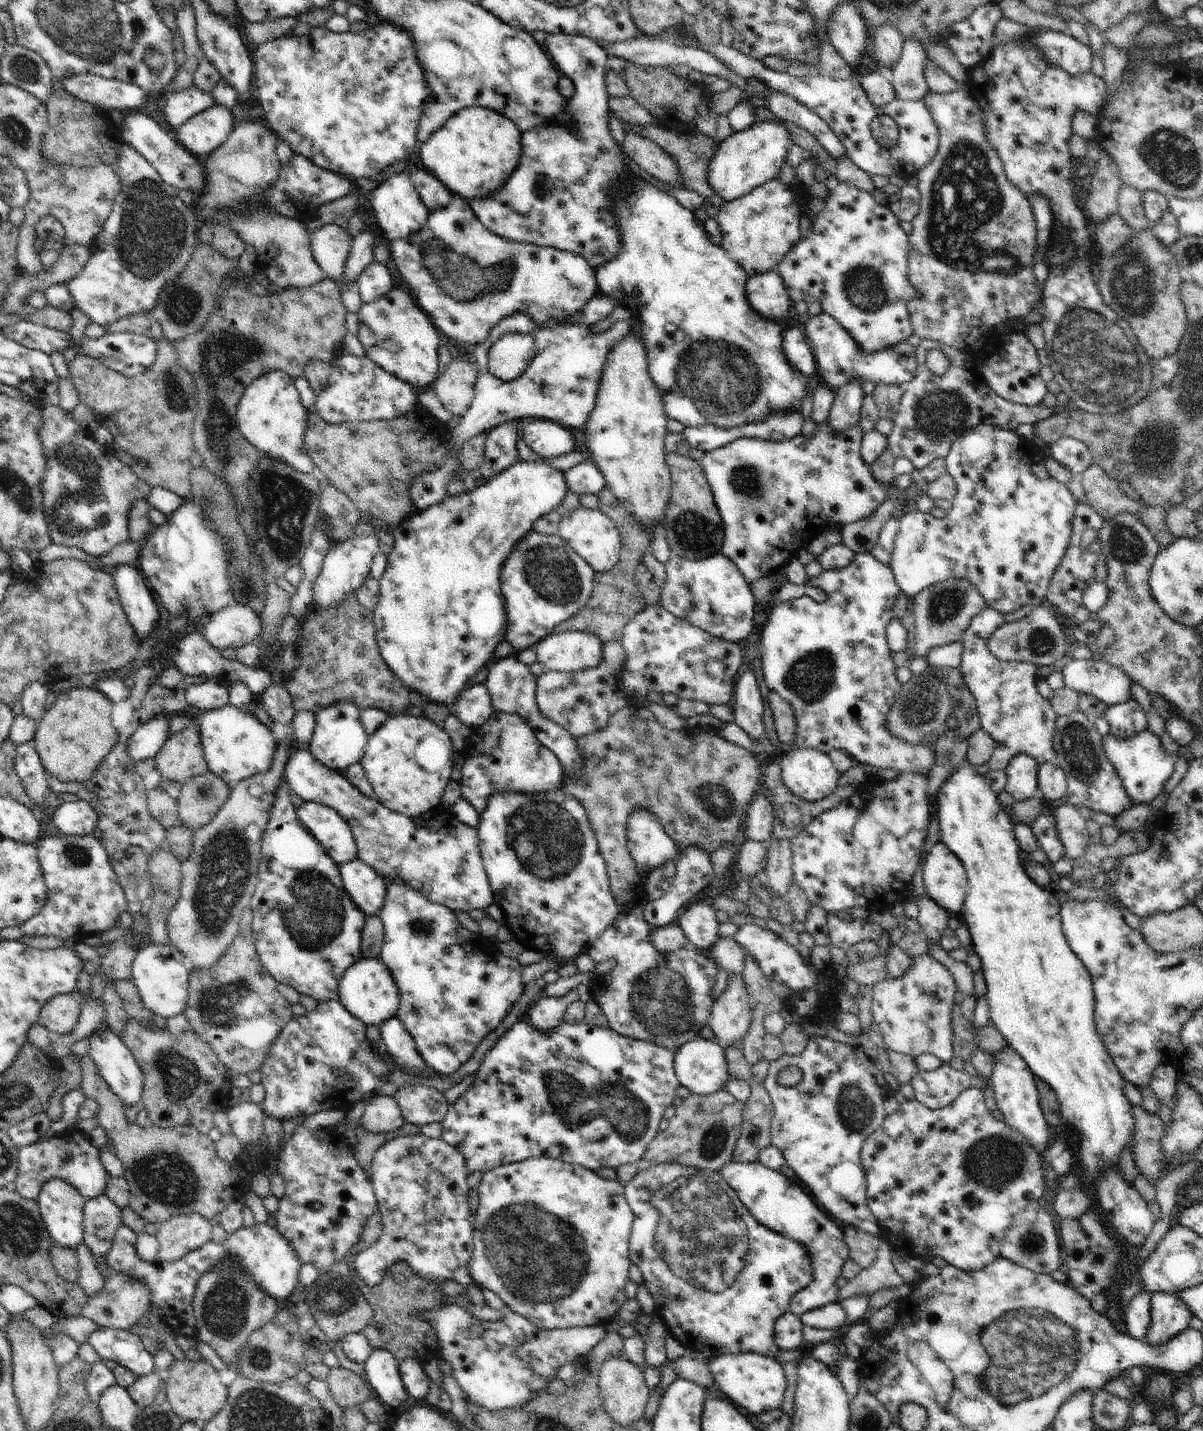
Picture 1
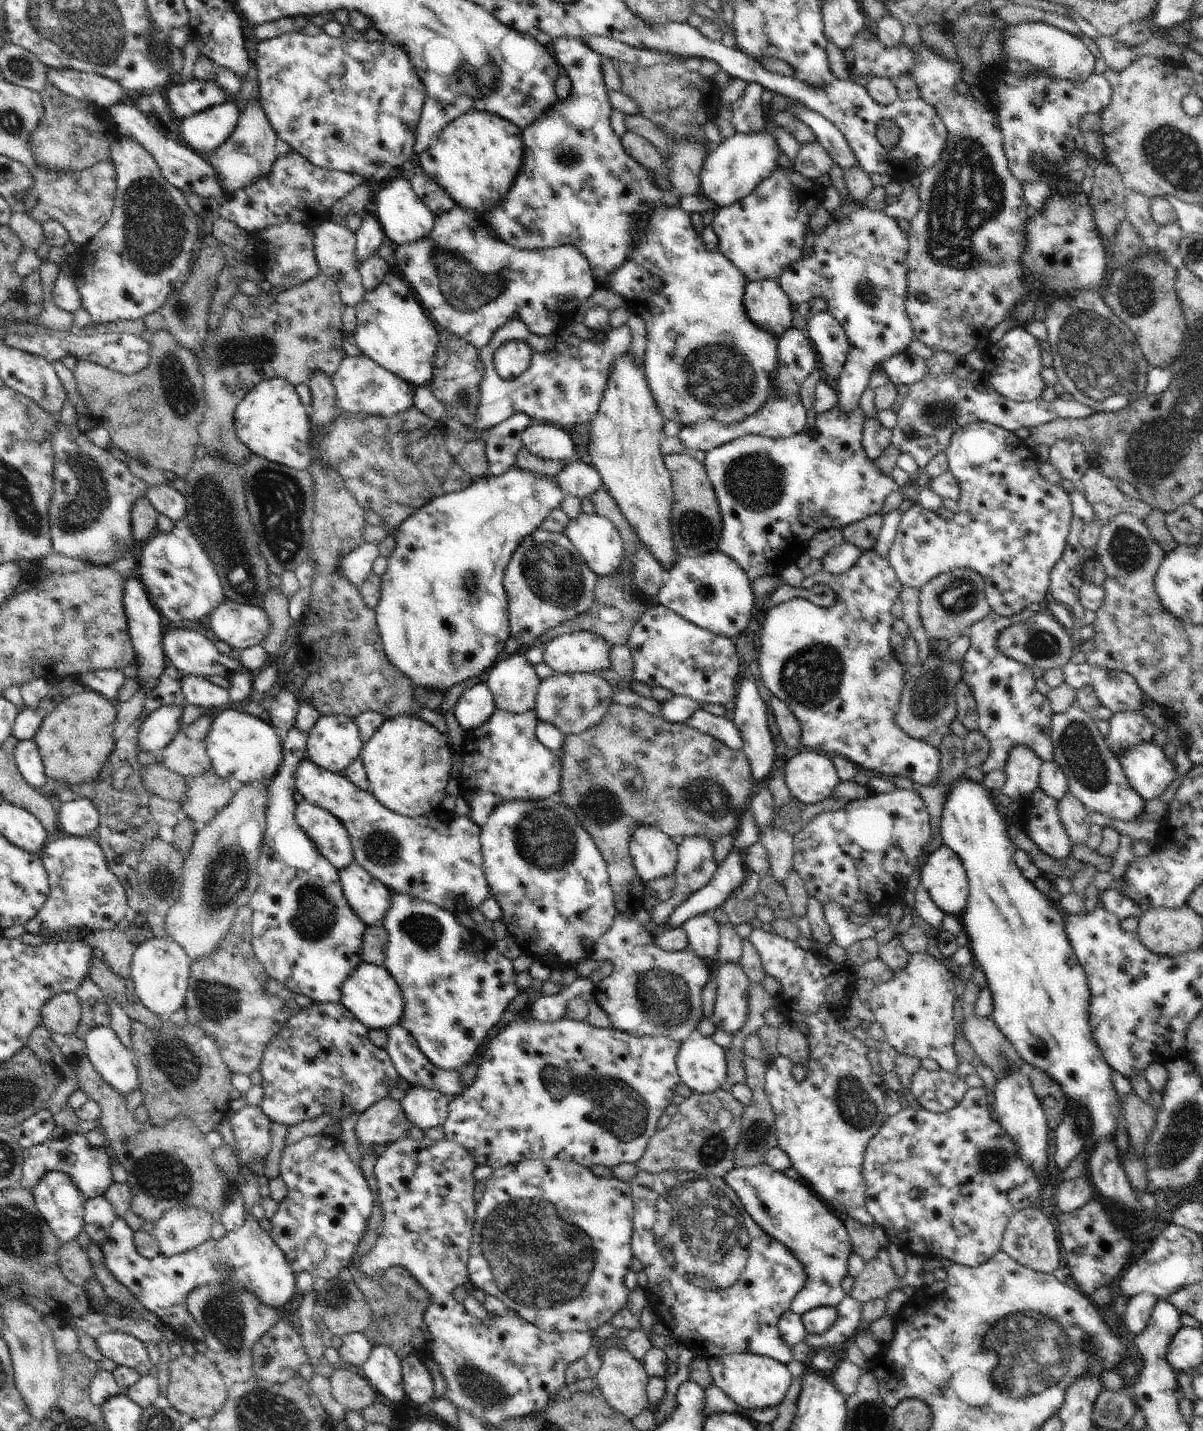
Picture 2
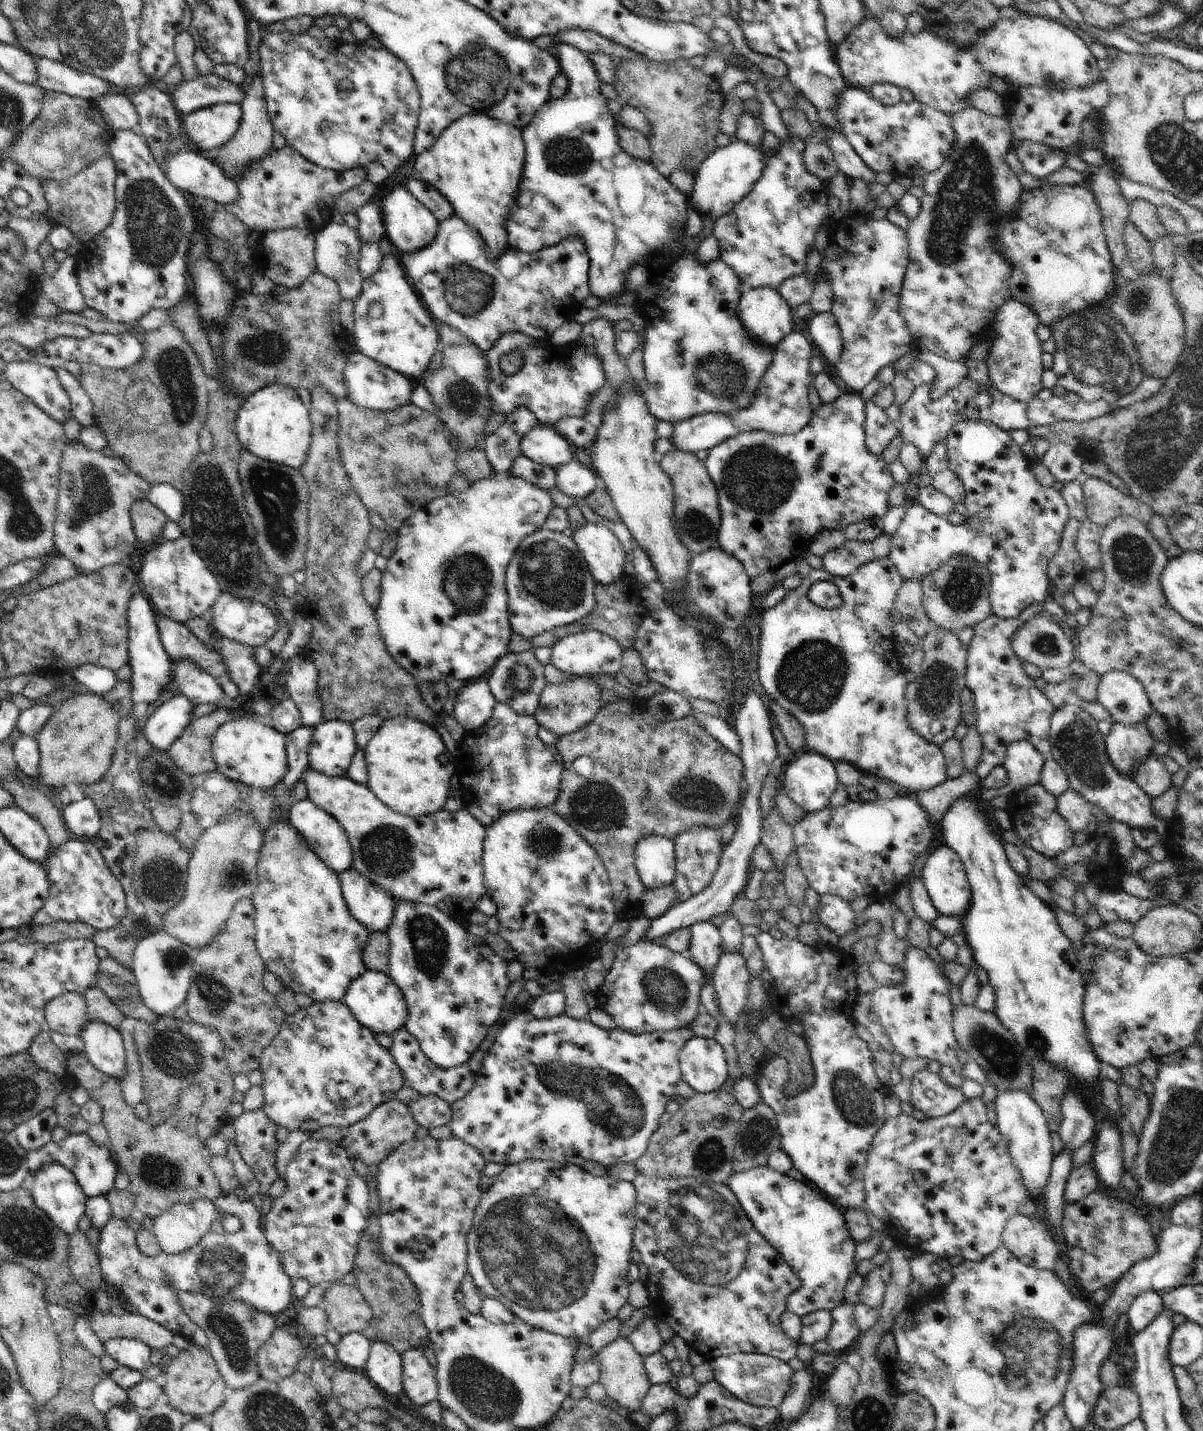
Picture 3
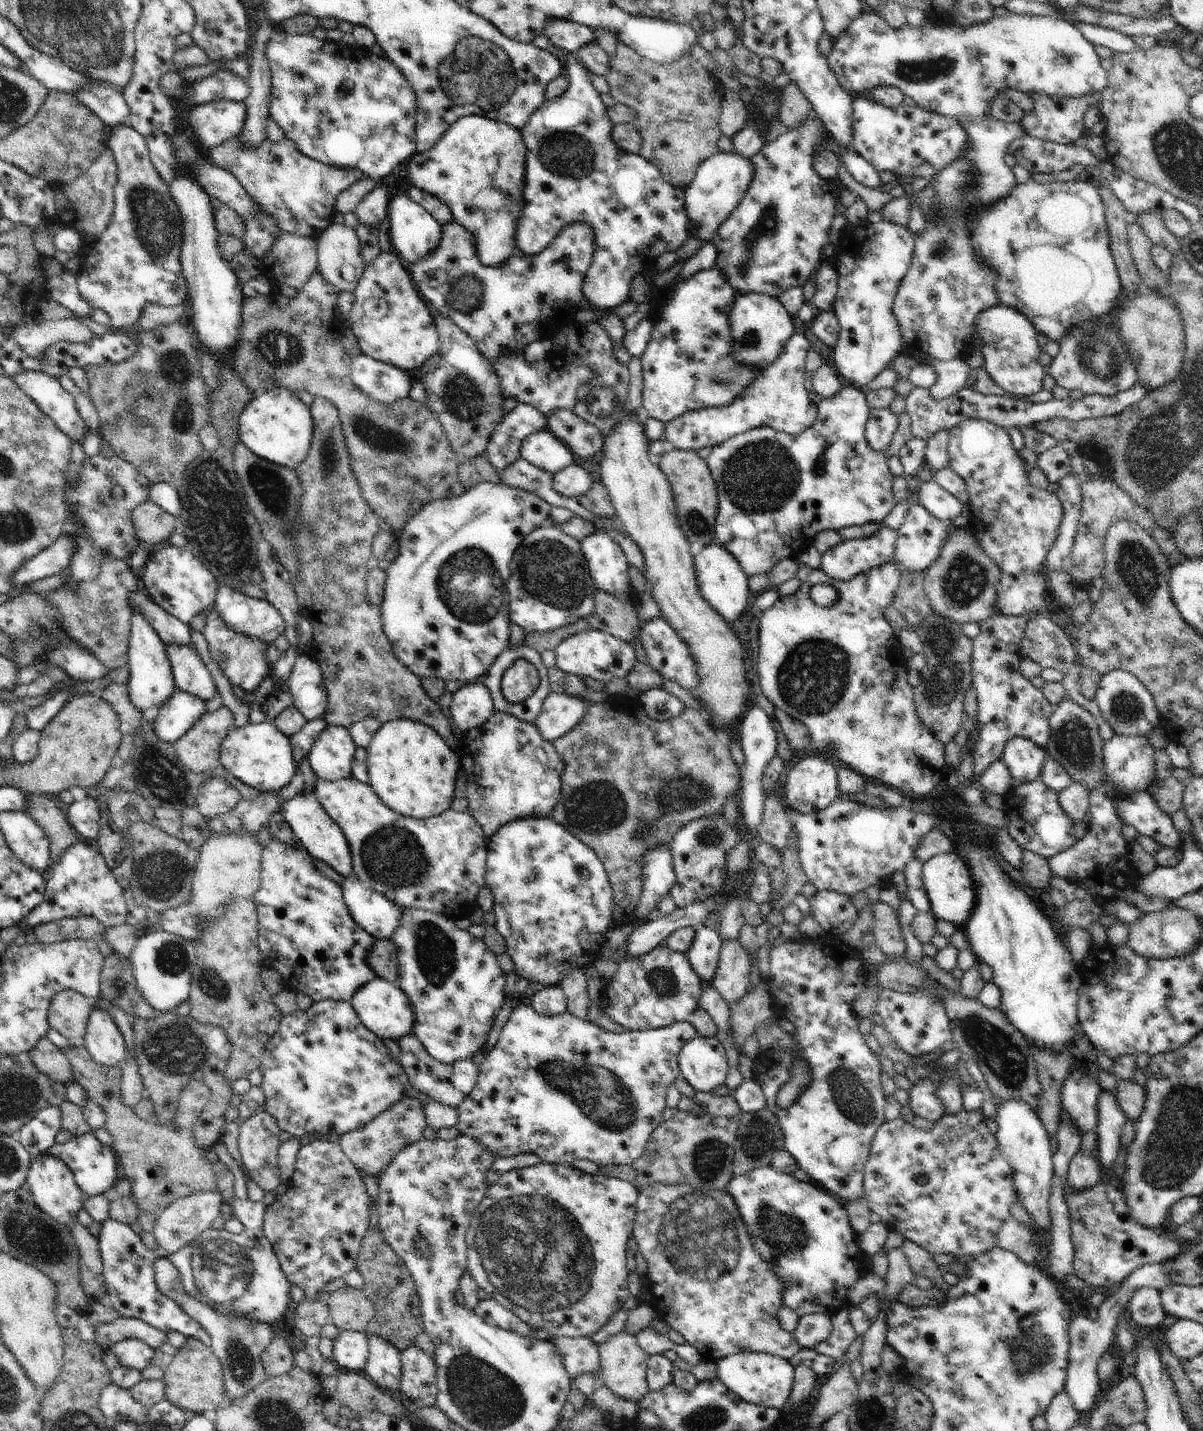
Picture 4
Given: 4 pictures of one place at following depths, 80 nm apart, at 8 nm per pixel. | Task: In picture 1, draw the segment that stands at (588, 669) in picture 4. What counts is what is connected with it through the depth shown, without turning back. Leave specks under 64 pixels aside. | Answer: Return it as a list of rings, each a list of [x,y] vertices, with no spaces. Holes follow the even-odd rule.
[[[585,631],[551,633],[534,647],[536,660],[548,671],[576,672],[603,662],[603,643]]]

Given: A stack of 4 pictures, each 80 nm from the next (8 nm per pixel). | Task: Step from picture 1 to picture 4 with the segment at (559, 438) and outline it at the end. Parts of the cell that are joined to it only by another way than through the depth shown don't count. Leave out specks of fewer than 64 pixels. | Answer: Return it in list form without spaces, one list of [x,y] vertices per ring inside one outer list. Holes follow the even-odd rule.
[[[546,429],[533,432],[523,440],[520,457],[554,475],[576,462],[570,448]]]

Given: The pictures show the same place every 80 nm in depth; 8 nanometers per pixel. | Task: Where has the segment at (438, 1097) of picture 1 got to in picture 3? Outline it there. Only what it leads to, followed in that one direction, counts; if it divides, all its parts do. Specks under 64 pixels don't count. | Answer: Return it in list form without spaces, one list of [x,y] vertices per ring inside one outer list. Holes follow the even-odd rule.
[[[420,1095],[409,1104],[409,1109],[419,1126],[429,1130],[436,1126],[446,1126],[452,1120],[451,1104],[436,1095]]]

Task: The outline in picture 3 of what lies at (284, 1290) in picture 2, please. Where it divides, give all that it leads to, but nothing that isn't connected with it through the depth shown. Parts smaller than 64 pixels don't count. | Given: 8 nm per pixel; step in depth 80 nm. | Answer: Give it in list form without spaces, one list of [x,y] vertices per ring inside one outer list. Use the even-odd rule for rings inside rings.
[[[225,1193],[213,1201],[218,1208],[241,1219],[242,1227],[238,1232],[227,1233],[224,1231],[218,1234],[208,1231],[200,1239],[200,1242],[178,1254],[169,1255],[161,1250],[160,1254],[155,1257],[149,1257],[140,1251],[136,1243],[136,1231],[125,1220],[111,1218],[101,1228],[100,1240],[96,1244],[96,1249],[99,1252],[104,1291],[113,1303],[124,1308],[126,1313],[139,1314],[152,1319],[175,1335],[184,1336],[190,1342],[199,1344],[205,1349],[209,1340],[204,1337],[203,1330],[195,1322],[192,1322],[192,1319],[179,1305],[177,1296],[180,1291],[190,1291],[198,1294],[203,1292],[207,1297],[220,1297],[224,1302],[229,1302],[230,1300],[245,1302],[247,1305],[254,1306],[256,1310],[277,1316],[283,1313],[288,1304],[290,1304],[294,1281],[284,1272],[278,1252],[266,1240],[263,1228],[260,1227],[260,1212],[251,1200],[241,1201],[235,1193]],[[166,1275],[171,1280],[170,1283],[164,1280]]]

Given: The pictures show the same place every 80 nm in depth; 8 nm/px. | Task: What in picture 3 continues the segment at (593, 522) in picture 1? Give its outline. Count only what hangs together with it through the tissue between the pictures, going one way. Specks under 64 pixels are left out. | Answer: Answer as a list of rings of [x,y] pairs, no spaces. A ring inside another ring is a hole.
[[[586,522],[582,529],[570,536],[576,542],[587,567],[598,583],[611,585],[626,578],[626,553],[610,529],[602,524]]]

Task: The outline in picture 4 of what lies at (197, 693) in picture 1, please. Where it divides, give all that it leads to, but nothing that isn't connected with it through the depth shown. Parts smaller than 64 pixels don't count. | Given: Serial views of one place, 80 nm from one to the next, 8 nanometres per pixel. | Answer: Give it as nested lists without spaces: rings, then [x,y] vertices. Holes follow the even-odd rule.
[[[167,644],[165,651],[171,662],[175,685],[180,691],[199,696],[203,701],[216,694],[215,680],[194,645]]]

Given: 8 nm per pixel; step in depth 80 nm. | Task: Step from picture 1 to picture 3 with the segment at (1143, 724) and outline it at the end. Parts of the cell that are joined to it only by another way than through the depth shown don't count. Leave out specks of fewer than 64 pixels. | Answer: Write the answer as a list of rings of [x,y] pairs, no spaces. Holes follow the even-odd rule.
[[[1113,723],[1111,732],[1105,737],[1105,747],[1111,764],[1129,779],[1133,773],[1151,756],[1154,740],[1147,726],[1124,726]]]

